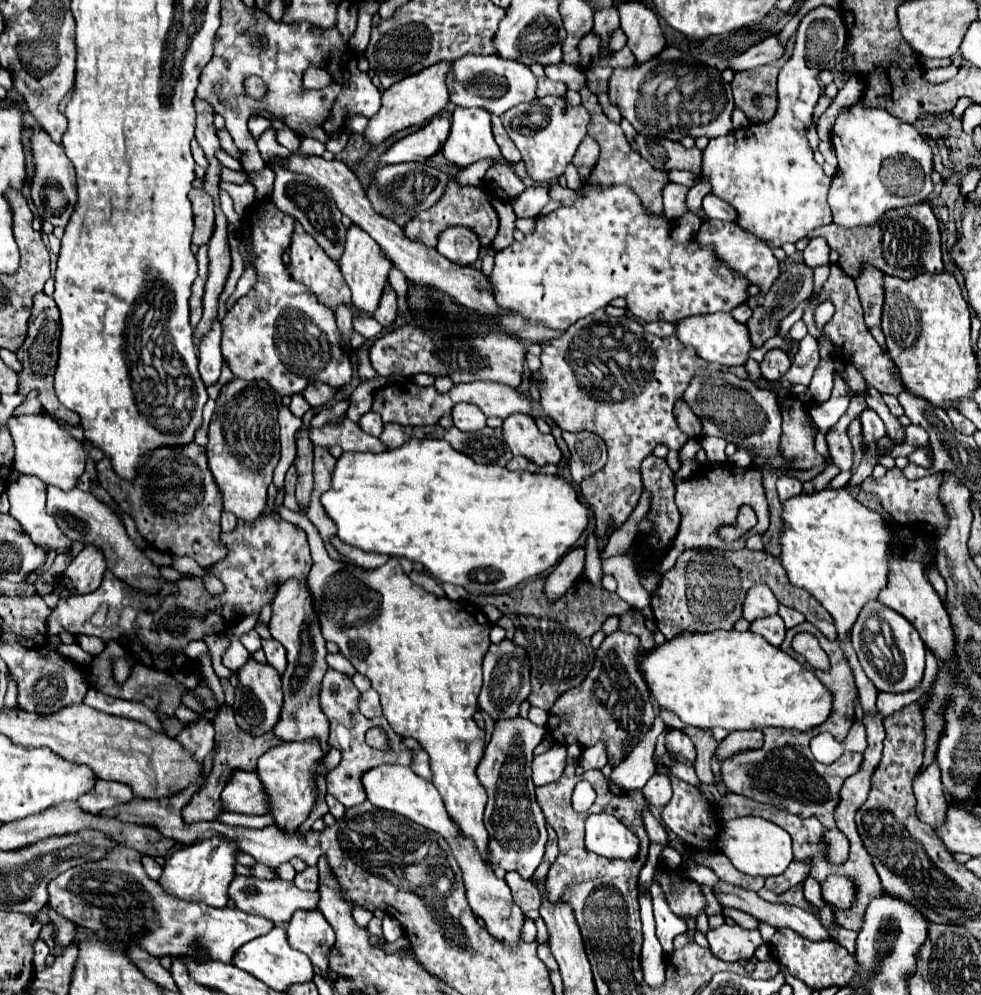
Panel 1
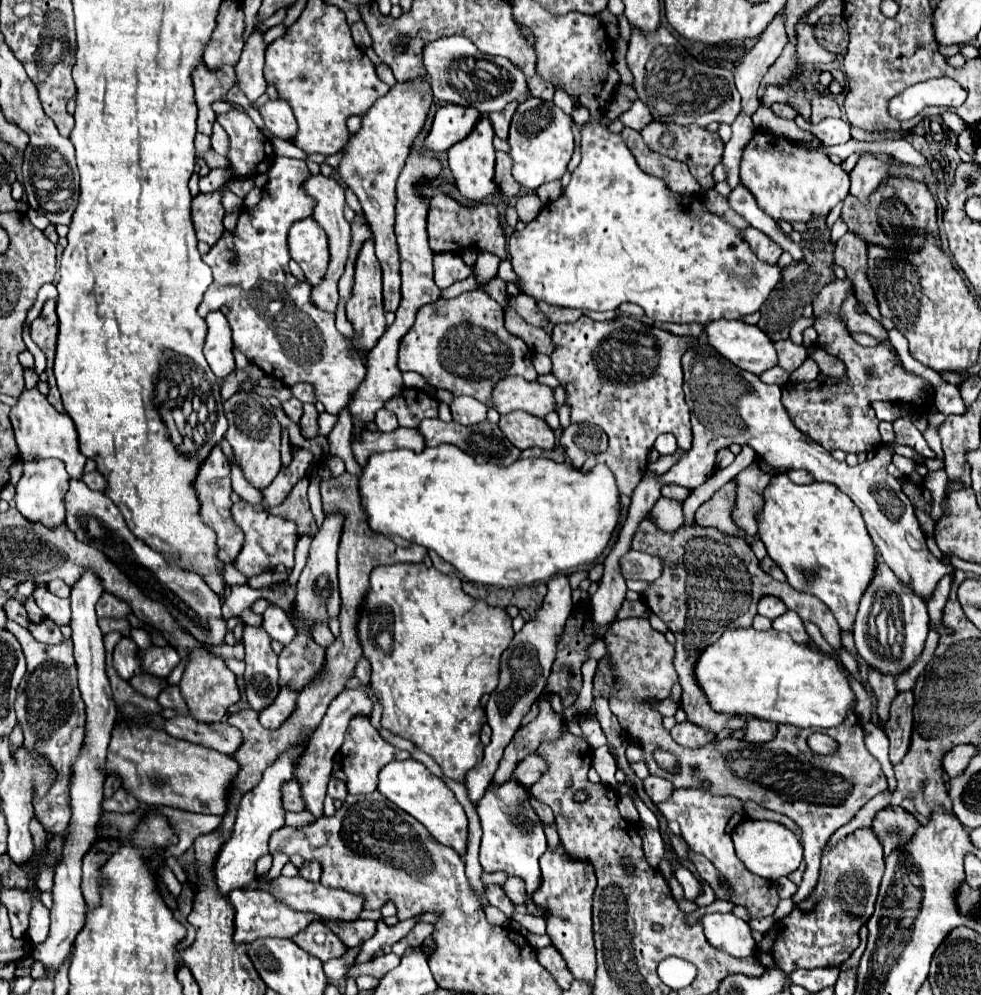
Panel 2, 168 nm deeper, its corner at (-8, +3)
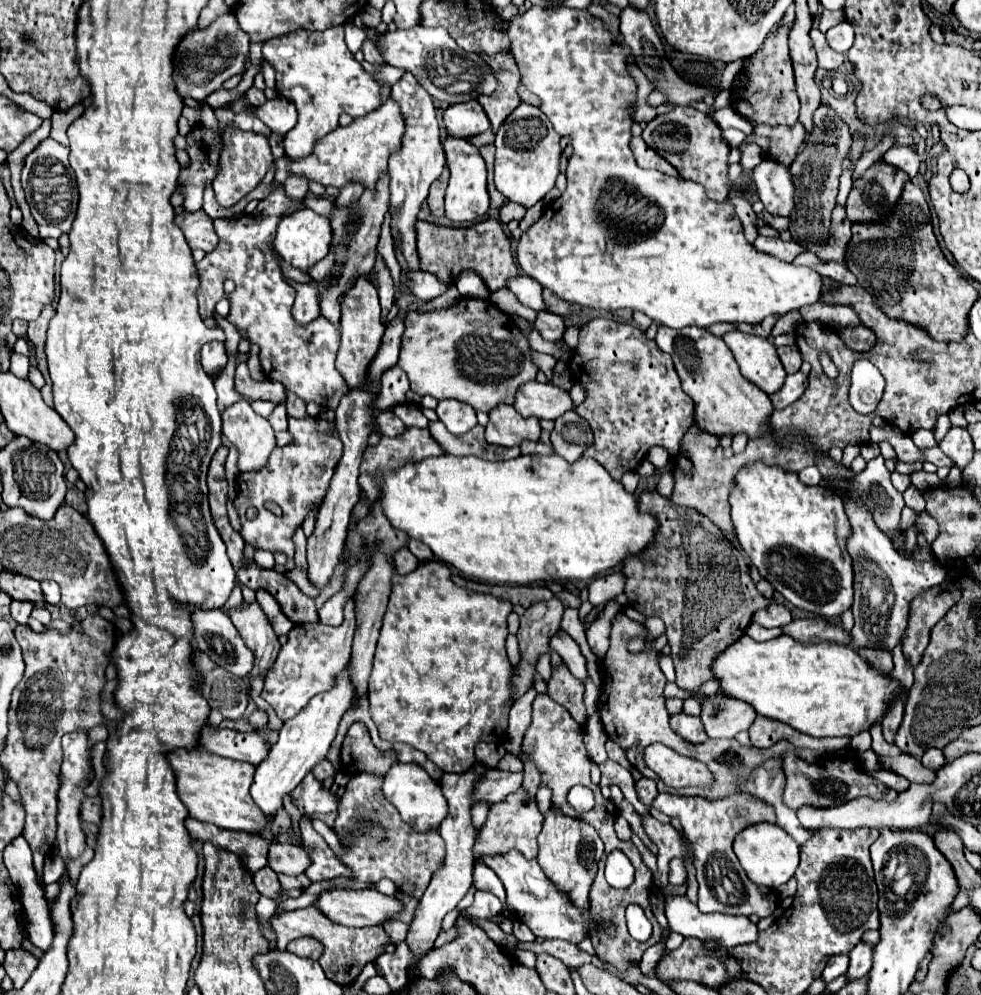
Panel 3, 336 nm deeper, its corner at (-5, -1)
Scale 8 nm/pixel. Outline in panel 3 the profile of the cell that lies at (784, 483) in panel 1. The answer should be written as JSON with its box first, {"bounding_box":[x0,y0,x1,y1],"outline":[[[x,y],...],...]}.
{"bounding_box":[799,465,821,485],"outline":[[[815,465],[801,469],[801,471],[799,471],[799,479],[801,479],[805,485],[821,485],[821,475],[817,473],[817,467],[815,467]]]}

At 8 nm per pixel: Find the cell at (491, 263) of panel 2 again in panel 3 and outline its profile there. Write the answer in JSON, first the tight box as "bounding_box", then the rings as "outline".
{"bounding_box":[399,297,539,413],"outline":[[[467,297],[459,299],[459,303],[455,303],[449,309],[427,311],[427,313],[419,313],[419,311],[407,313],[399,367],[407,373],[411,389],[415,393],[431,395],[437,401],[457,399],[485,413],[489,413],[489,409],[493,409],[499,403],[509,401],[509,405],[513,405],[515,393],[519,391],[519,387],[527,381],[533,381],[539,371],[539,367],[531,359],[529,343],[523,337],[521,329],[517,327],[515,319],[499,311],[495,305],[489,305],[489,301],[477,301]]]}

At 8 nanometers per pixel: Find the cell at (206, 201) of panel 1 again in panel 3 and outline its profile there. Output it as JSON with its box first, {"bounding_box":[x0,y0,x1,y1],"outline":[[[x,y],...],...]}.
{"bounding_box":[175,211,217,253],"outline":[[[205,211],[179,213],[175,215],[175,225],[183,231],[191,249],[203,249],[209,253],[217,245],[217,235],[213,231],[213,221]]]}

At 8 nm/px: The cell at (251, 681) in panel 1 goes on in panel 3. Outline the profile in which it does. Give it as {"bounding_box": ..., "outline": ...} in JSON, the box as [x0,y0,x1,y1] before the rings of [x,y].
{"bounding_box":[229,603,281,675],"outline":[[[241,603],[237,607],[229,609],[229,619],[243,637],[243,641],[257,653],[257,661],[253,667],[253,673],[249,675],[259,675],[267,673],[277,659],[277,653],[281,649],[277,635],[267,619],[267,615],[261,611],[261,607],[255,603]]]}

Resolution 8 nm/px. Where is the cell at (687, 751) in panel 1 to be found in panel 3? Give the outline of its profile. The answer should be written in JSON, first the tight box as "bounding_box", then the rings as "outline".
{"bounding_box":[671,711,707,743],"outline":[[[681,711],[681,713],[671,717],[671,727],[673,727],[675,733],[685,737],[687,741],[693,741],[693,743],[707,741],[707,733],[703,731],[703,725],[701,725],[699,717],[687,715],[685,711]]]}

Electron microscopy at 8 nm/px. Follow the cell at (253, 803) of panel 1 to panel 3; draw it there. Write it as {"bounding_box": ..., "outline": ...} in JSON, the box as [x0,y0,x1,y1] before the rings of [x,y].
{"bounding_box":[293,773,337,815],"outline":[[[311,773],[293,789],[293,801],[297,807],[309,815],[313,813],[337,813],[337,795],[329,789],[323,789],[323,783]]]}

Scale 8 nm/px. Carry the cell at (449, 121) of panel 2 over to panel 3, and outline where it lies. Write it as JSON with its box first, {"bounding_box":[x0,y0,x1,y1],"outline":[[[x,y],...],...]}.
{"bounding_box":[443,99,491,139],"outline":[[[475,99],[467,101],[467,103],[449,105],[445,109],[443,119],[447,125],[447,133],[453,137],[459,137],[459,139],[479,135],[491,127],[483,107]]]}

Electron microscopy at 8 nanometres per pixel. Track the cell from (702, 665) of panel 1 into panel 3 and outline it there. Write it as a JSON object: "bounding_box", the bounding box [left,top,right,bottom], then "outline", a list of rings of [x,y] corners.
{"bounding_box":[713,635,907,737],"outline":[[[743,635],[717,657],[713,673],[719,677],[721,691],[725,691],[725,695],[743,699],[753,705],[759,715],[783,721],[811,737],[853,737],[861,731],[867,731],[873,723],[883,719],[897,697],[907,693],[907,689],[903,689],[903,685],[893,675],[875,669],[849,645],[839,645],[833,641],[799,643],[789,635],[781,635],[763,643]]]}

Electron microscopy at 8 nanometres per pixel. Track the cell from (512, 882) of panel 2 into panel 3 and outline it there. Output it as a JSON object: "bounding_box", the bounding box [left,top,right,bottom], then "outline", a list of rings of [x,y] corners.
{"bounding_box":[473,861,505,903],"outline":[[[477,861],[473,867],[473,887],[479,891],[489,891],[505,903],[505,889],[503,889],[499,877],[493,873],[493,869],[489,869],[481,861]]]}

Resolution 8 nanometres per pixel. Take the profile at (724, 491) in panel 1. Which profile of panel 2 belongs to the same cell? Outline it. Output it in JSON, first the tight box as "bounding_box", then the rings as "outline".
{"bounding_box":[696,481,760,543],"outline":[[[728,481],[722,489],[718,489],[706,503],[700,505],[696,513],[696,525],[700,527],[714,527],[726,535],[734,537],[744,537],[744,541],[752,543],[760,539],[758,535],[748,537],[744,529],[740,529],[732,517],[732,509],[736,505],[736,481]]]}

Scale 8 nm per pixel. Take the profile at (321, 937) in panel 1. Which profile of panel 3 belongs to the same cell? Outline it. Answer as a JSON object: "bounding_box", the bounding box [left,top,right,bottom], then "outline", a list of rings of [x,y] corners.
{"bounding_box":[287,937,321,959],"outline":[[[301,937],[295,939],[287,945],[287,951],[299,955],[299,957],[309,957],[309,959],[319,959],[321,957],[321,945],[317,945],[317,941],[309,939],[309,937]]]}

